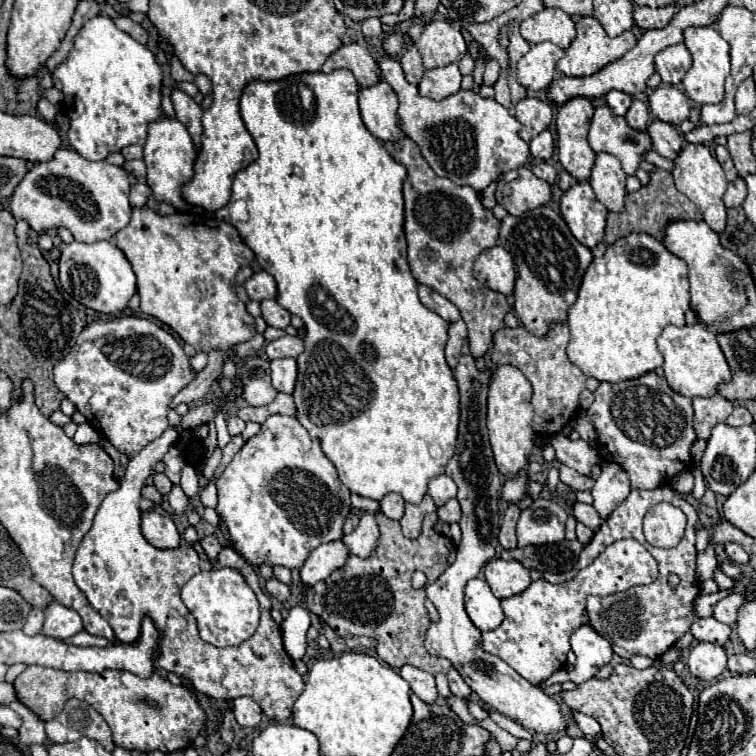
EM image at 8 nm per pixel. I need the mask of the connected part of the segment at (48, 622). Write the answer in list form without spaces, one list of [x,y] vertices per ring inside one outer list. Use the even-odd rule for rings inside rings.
[[[53,601],[47,609],[45,609],[45,625],[43,625],[43,633],[47,637],[55,637],[55,639],[67,639],[73,637],[75,633],[83,631],[83,623],[77,611]]]

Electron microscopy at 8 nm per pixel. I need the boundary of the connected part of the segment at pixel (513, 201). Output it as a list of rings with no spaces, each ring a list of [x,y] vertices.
[[[519,167],[503,175],[497,181],[495,199],[511,215],[521,215],[535,207],[541,207],[551,201],[551,185],[533,175],[531,169]]]

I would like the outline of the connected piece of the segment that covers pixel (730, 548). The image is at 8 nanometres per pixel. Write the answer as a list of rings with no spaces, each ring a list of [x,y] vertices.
[[[727,543],[725,545],[725,551],[727,551],[727,557],[733,561],[733,563],[749,563],[749,555],[743,551],[743,547],[737,547],[735,543]]]

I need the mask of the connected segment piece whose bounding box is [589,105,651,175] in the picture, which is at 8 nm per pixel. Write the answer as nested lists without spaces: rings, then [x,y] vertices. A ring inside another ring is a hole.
[[[607,105],[597,107],[591,127],[589,127],[589,145],[595,153],[609,153],[621,161],[621,167],[627,175],[635,175],[643,153],[651,151],[651,137],[647,131],[635,133],[623,117],[611,113]]]

